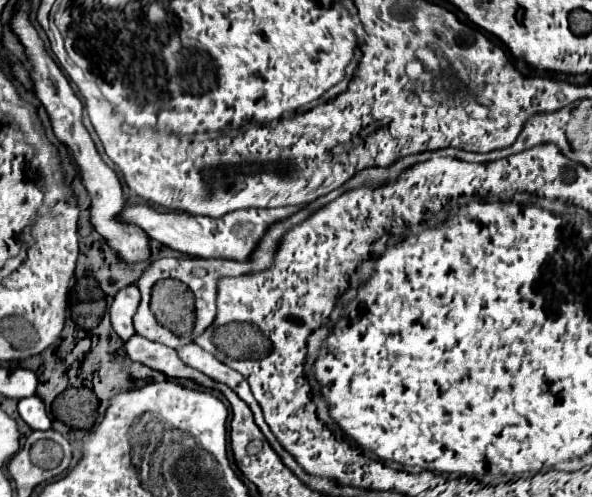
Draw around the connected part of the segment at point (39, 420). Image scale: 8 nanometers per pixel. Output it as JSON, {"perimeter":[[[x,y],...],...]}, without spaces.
{"perimeter":[[[39,396],[19,400],[19,416],[31,426],[31,430],[49,430],[52,426],[45,404]]]}

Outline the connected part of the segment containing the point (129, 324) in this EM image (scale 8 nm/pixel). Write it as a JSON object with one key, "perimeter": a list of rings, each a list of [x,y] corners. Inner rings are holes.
{"perimeter":[[[127,286],[123,290],[119,290],[119,294],[115,296],[113,304],[111,304],[111,324],[113,330],[123,338],[129,340],[135,334],[133,328],[133,316],[135,310],[139,306],[139,288],[137,286]]]}

